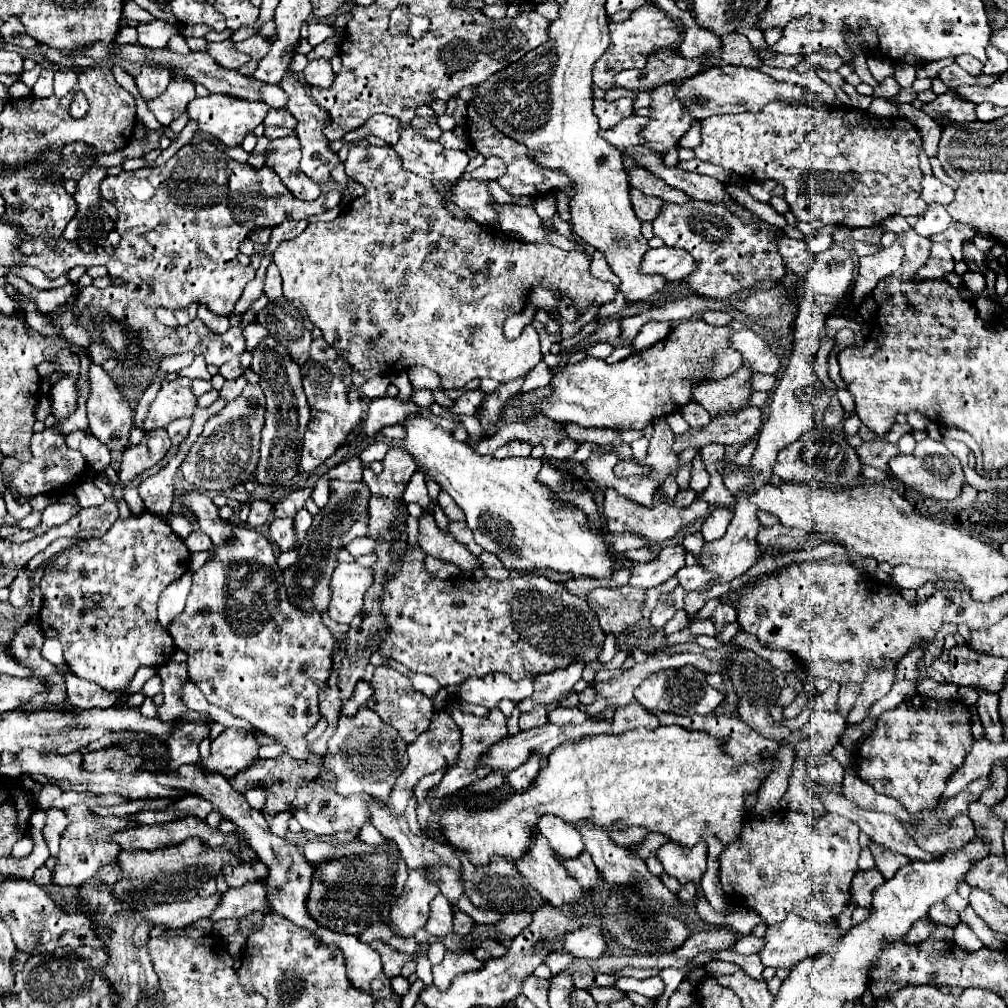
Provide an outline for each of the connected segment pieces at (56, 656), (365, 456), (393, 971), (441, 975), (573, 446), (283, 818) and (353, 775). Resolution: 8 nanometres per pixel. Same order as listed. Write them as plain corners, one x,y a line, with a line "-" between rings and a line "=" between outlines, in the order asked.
46,638
44,640
44,648
42,648
42,656
48,658
56,668
62,668
64,672
68,672
68,666
64,662
64,656
62,656
62,644
54,638
=
370,444
366,450
360,452
360,460
364,466
369,466
374,460
382,460
382,456
386,454
386,446
384,444
=
374,940
370,943
370,946
379,952
384,973
391,979
399,976
402,967
410,960
416,961
420,951
423,950
425,944
418,946
416,951
412,954
406,954
393,949
391,946
383,943
381,940
=
460,950
460,952
448,952
442,960
442,964
434,966
434,986
440,988
442,992
448,988
448,978
460,974
477,970
483,966
483,962
477,959
470,950
=
536,414
534,418
528,418
526,422
508,422
502,426
494,436
486,436
478,444
472,444
470,440
466,442
474,450
482,454
494,454
500,446
508,444
510,440
522,440
530,442
532,446
542,444
546,450
548,458
556,460
570,460
570,456
580,448
582,442
570,438
560,424
554,424
550,418
=
274,814
268,820
268,830
276,836
282,836
288,830
288,820
290,820
290,814
=
360,706
354,716
342,716
338,722
338,732
328,740
328,754
324,758
326,772
334,774
330,788
338,788
342,796
366,792
372,796
374,790
388,790
394,786
396,778
406,768
406,742
400,734
384,724
376,714

